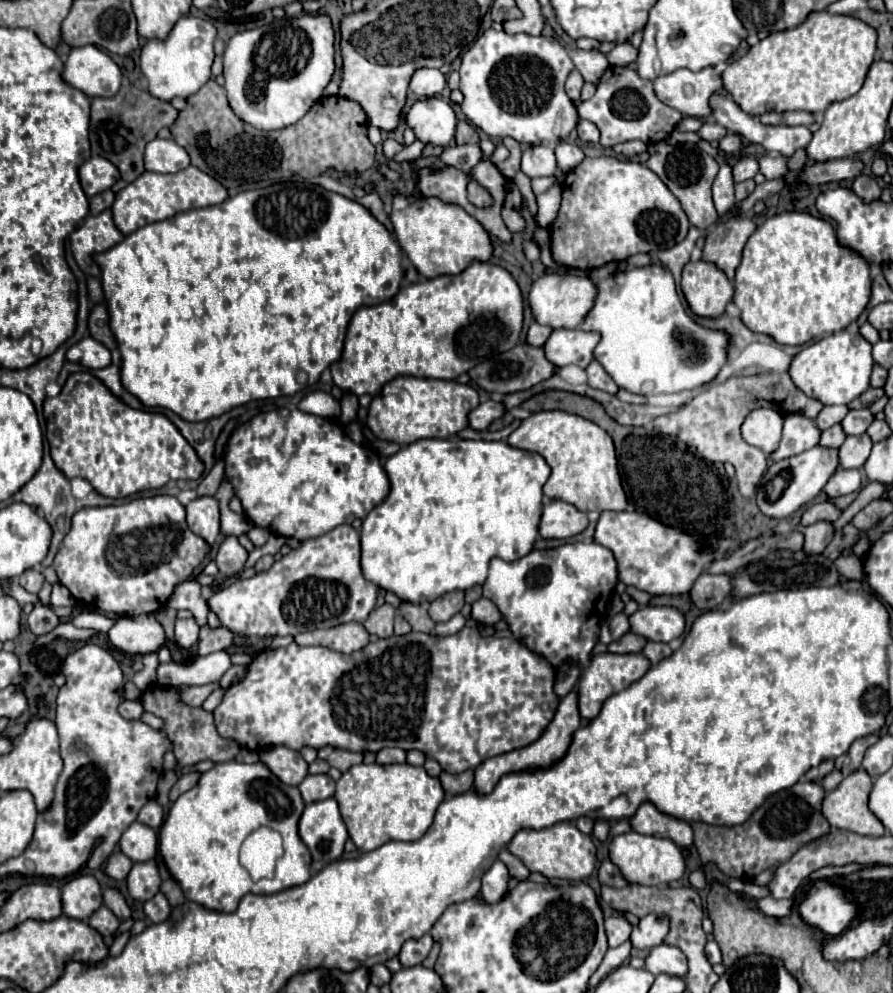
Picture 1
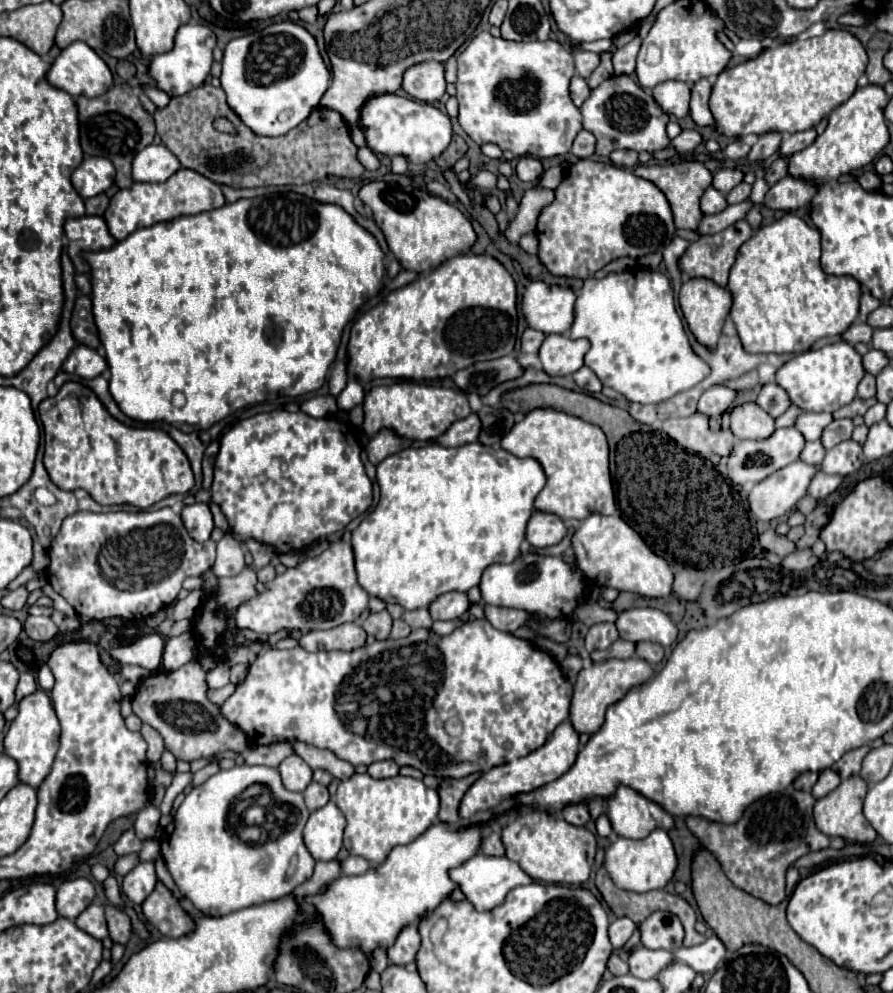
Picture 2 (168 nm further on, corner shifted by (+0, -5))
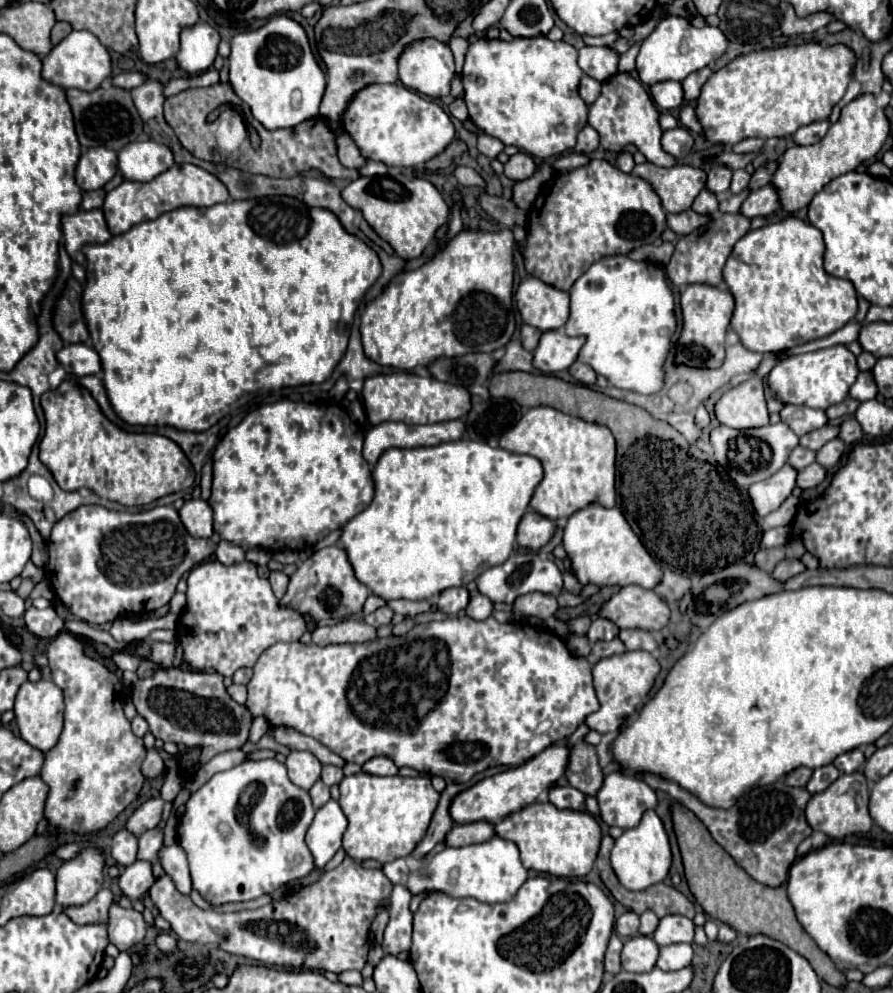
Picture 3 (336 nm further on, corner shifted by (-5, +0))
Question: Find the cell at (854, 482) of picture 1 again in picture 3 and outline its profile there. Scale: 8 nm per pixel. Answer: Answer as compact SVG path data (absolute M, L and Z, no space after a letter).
M811 463L809 467L805 467L805 469L799 471L797 487L801 487L801 489L813 489L821 481L825 481L825 477L827 477L827 469L821 467L819 463Z

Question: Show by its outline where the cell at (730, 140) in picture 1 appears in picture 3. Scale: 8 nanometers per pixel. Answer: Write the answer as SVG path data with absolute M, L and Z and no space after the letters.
M743 139L737 145L733 145L735 153L753 153L753 151L763 151L765 141L763 139Z

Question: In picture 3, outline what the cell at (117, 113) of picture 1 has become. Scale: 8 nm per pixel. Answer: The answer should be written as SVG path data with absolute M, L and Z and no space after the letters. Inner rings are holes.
M105 81L99 89L89 93L79 89L67 89L67 101L73 109L75 131L83 149L103 145L113 151L121 151L129 143L135 143L143 133L143 119L135 109L131 93L127 89L115 87L111 81ZM91 127L93 127L93 137L91 137Z

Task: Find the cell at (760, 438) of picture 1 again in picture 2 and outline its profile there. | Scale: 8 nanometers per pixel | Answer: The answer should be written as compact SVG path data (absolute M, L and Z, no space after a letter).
M744 402L730 410L730 430L740 440L764 440L776 428L774 418L766 414L756 402Z

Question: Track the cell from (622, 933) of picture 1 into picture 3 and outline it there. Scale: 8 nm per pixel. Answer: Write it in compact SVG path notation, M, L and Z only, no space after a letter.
M633 911L623 913L623 915L615 921L615 933L617 933L621 939L635 937L635 935L639 933L639 917L637 917Z

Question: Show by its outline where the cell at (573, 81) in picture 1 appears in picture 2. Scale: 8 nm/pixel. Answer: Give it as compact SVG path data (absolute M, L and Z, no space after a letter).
M574 76L572 78L572 82L570 82L570 94L572 94L572 102L576 106L582 106L584 100L590 96L590 92L592 90L588 88L588 84L586 84L584 78L580 78L580 76Z

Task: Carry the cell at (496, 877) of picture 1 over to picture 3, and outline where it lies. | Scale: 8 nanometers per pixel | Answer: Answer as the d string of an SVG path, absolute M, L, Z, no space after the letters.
M495 837L483 845L471 847L447 847L435 857L431 857L419 871L409 875L409 889L411 893L435 889L443 891L451 897L473 897L481 903L505 903L515 897L519 887L527 881L527 869L519 859L519 851L515 843Z

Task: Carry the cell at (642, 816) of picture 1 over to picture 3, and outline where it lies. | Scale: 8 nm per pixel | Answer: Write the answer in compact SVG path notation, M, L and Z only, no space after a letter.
M619 771L605 777L597 801L601 819L621 829L637 827L643 813L657 807L657 795L645 781Z

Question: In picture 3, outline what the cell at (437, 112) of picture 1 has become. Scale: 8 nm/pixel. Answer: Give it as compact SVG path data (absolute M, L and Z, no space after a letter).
M369 85L361 89L355 99L349 103L347 111L343 113L343 125L345 131L353 137L353 141L359 145L361 153L367 159L381 161L389 167L415 167L421 163L427 163L435 155L439 155L455 137L455 127L451 123L451 117L431 99L409 91L403 85Z

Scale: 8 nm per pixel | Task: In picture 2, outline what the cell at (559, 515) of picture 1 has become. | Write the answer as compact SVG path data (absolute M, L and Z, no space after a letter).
M534 510L528 526L526 526L526 540L534 548L546 548L552 544L558 544L566 536L564 522L554 514L544 514Z

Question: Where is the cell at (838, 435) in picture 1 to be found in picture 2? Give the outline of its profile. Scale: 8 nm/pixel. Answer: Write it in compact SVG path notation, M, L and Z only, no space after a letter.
M816 440L816 442L808 442L808 444L804 446L800 460L802 460L802 462L806 462L806 464L810 464L810 466L818 466L818 464L822 462L824 454L826 454L824 446Z

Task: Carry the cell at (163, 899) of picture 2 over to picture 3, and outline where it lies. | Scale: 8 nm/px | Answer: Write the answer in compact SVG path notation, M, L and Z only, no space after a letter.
M345 857L339 867L325 871L317 883L253 911L203 911L175 889L169 875L163 875L153 883L149 897L179 939L213 943L229 953L261 961L267 967L305 967L309 971L331 971L339 975L343 971L361 971L365 967L371 947L371 919L389 905L391 889L393 883L381 869L365 869L351 857Z

